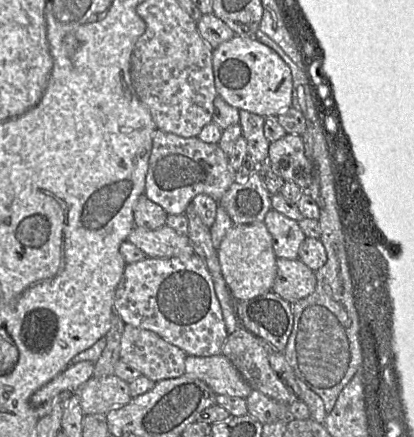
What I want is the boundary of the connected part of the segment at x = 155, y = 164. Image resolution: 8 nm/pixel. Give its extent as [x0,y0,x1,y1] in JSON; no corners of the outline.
[144,130,236,214]

